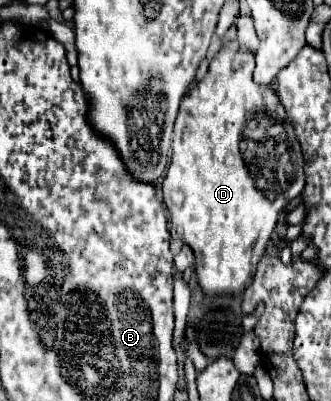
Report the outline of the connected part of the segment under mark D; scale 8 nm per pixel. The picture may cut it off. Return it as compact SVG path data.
M237 42L223 44L207 76L181 102L173 130L173 154L163 180L163 200L171 218L171 236L191 246L199 288L211 298L243 294L269 246L279 212L289 202L287 194L293 190L291 198L295 198L305 186L303 154L285 118L285 110L279 106L273 87L255 84L251 74L253 54L241 50Z

